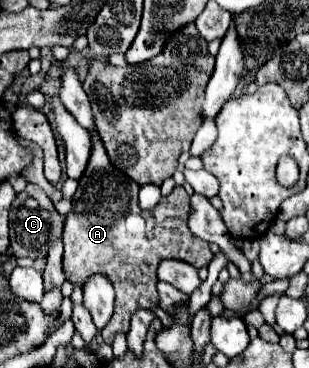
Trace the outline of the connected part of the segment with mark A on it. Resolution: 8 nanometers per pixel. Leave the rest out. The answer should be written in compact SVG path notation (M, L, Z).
M96 129L90 131L90 137L90 161L78 181L74 207L64 219L62 261L66 279L72 283L84 283L94 273L102 273L112 281L116 289L114 315L102 329L104 343L112 343L118 331L128 331L132 311L156 305L156 267L162 259L180 259L194 267L206 267L214 253L206 241L188 229L190 199L184 187L174 187L152 211L142 211L138 205L138 185L110 163Z

